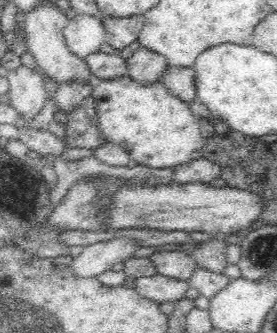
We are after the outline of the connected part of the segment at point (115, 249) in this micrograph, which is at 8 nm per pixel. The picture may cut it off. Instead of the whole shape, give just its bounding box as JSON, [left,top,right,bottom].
[71,238,139,279]

